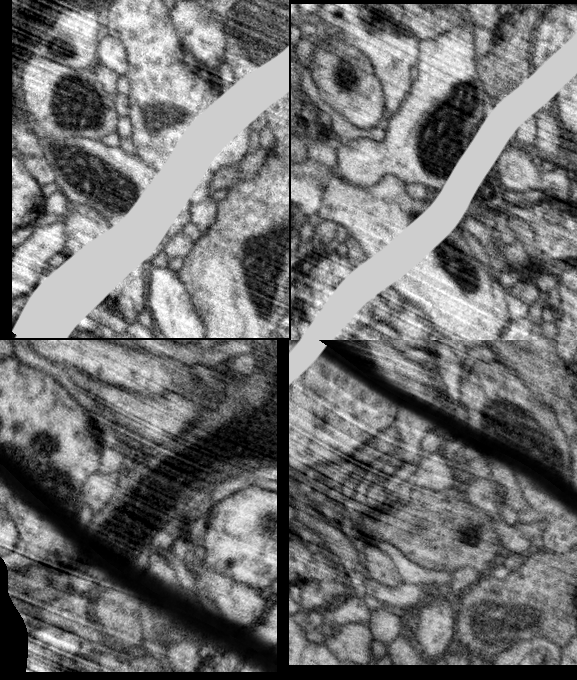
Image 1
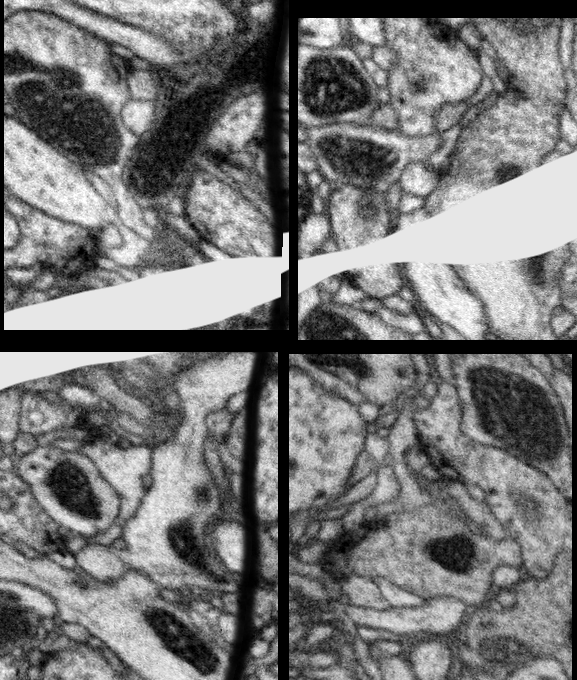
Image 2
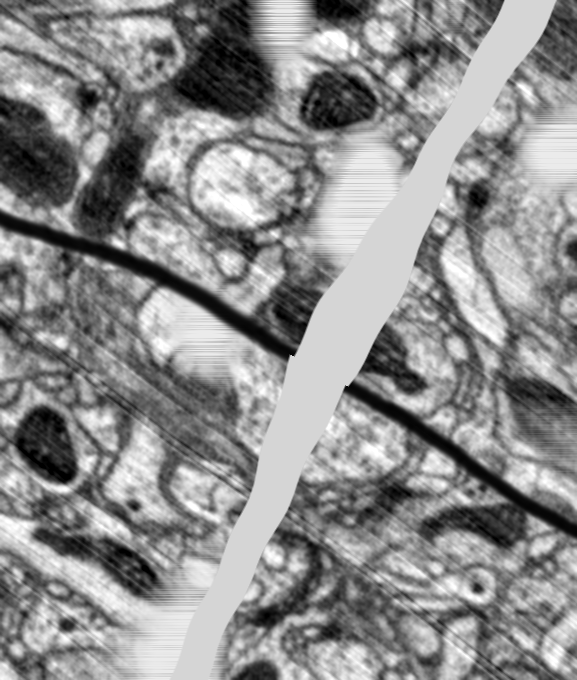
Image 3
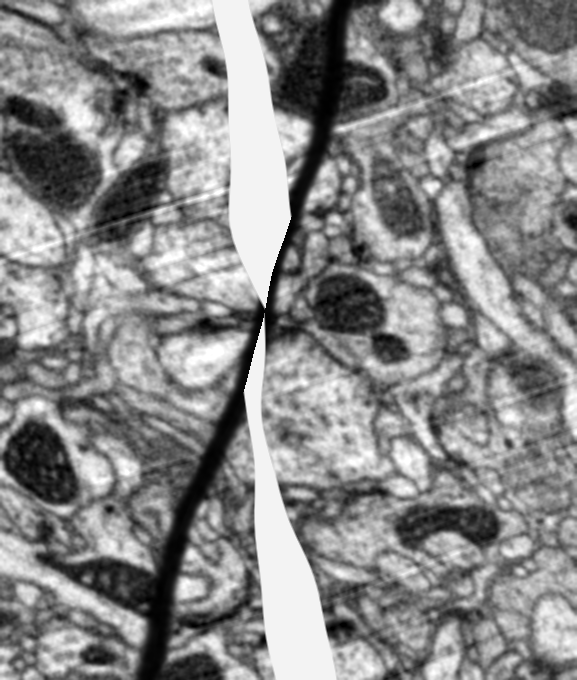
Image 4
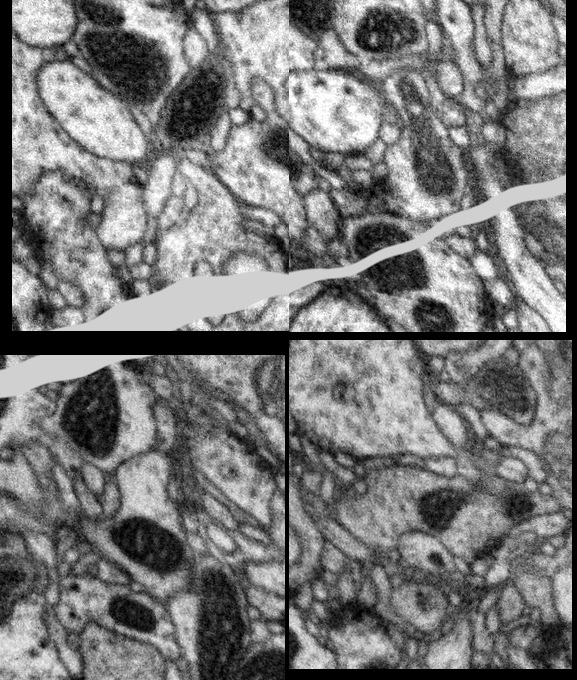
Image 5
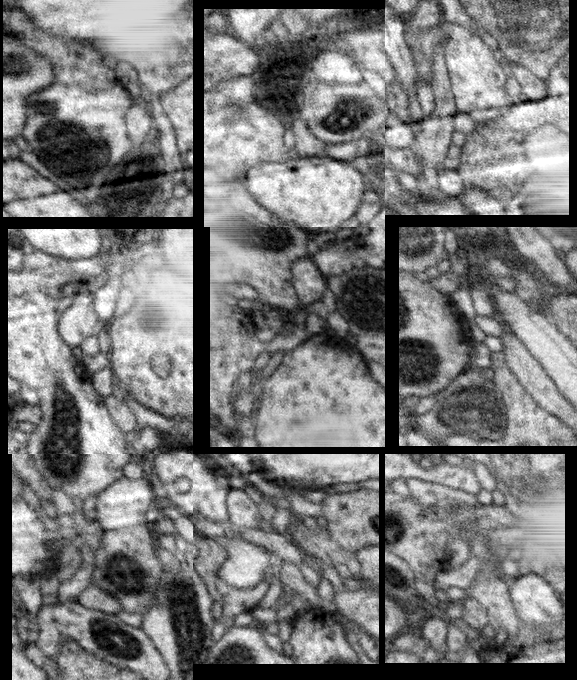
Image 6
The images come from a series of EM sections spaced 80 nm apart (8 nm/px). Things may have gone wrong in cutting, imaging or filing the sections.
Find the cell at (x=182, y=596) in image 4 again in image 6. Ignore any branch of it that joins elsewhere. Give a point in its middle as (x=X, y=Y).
(x=247, y=564)

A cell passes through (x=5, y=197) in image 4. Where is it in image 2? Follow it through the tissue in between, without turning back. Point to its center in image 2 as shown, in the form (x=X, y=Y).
(x=36, y=171)

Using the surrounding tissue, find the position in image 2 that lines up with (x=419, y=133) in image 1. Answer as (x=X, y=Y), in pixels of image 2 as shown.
(x=158, y=538)

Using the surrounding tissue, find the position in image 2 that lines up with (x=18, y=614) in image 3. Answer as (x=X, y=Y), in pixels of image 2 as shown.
(x=37, y=652)

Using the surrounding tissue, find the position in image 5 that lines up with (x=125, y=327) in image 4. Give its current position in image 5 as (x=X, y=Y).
(x=195, y=230)

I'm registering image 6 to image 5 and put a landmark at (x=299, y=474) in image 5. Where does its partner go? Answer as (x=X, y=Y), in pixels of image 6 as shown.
(x=259, y=505)

